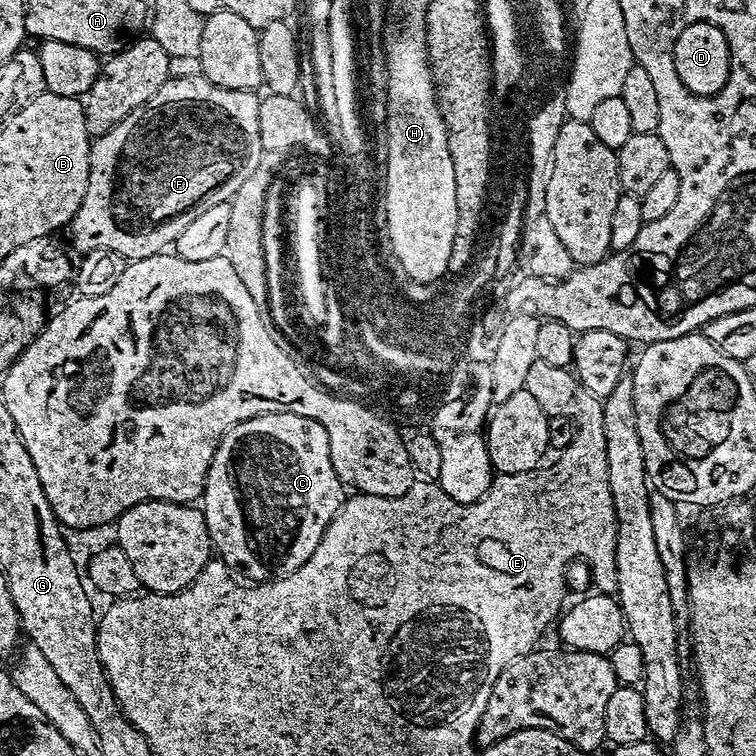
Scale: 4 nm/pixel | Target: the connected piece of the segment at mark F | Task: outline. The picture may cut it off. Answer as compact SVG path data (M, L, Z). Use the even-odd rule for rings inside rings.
M203 74L195 75L169 78L148 104L91 141L86 194L70 221L77 253L118 250L130 262L161 255L175 245L178 234L194 218L214 210L218 202L231 201L242 182L258 170L265 154L260 133L261 97L255 91L226 90L214 86Z

